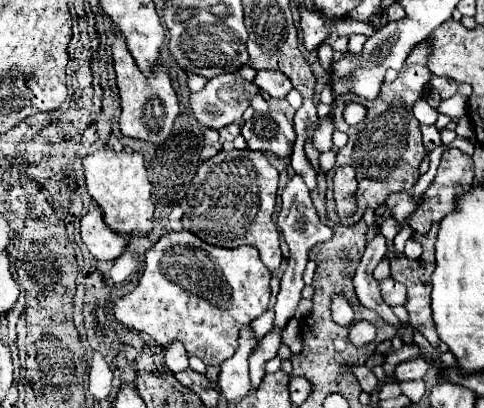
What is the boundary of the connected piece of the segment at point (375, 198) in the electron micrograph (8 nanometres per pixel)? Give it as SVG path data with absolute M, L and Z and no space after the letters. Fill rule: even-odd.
M427 44L415 46L411 50L409 58L405 60L405 66L401 68L397 80L391 84L383 82L379 96L375 100L367 100L367 98L357 100L357 96L353 96L353 98L349 96L351 92L335 96L335 108L331 112L333 126L335 126L335 130L343 130L349 136L349 142L337 152L337 166L345 166L345 164L351 166L355 170L357 182L359 182L357 214L355 214L357 218L347 218L345 220L347 226L359 222L367 208L375 210L377 206L383 206L387 196L409 190L419 178L419 164L425 156L425 148L421 142L419 122L413 116L413 104L415 104L415 100L421 98L423 88L427 88L427 84L429 84L431 72L427 68L427 54L429 54ZM349 100L367 106L367 112L373 112L373 116L369 114L363 120L363 124L357 124L357 126L345 124L343 106Z

